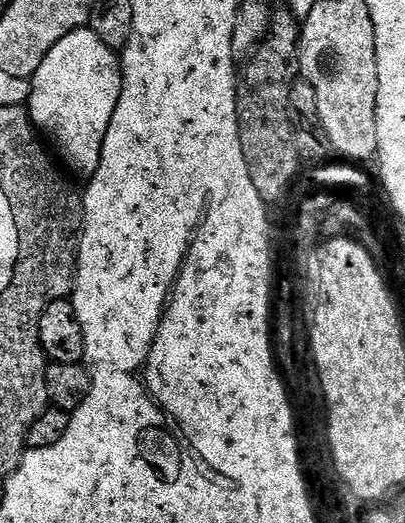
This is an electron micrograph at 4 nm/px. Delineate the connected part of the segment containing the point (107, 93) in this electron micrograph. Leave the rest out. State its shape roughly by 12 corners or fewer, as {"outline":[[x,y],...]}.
{"outline":[[86,27],[31,78],[33,128],[82,179],[119,103],[115,50]]}

